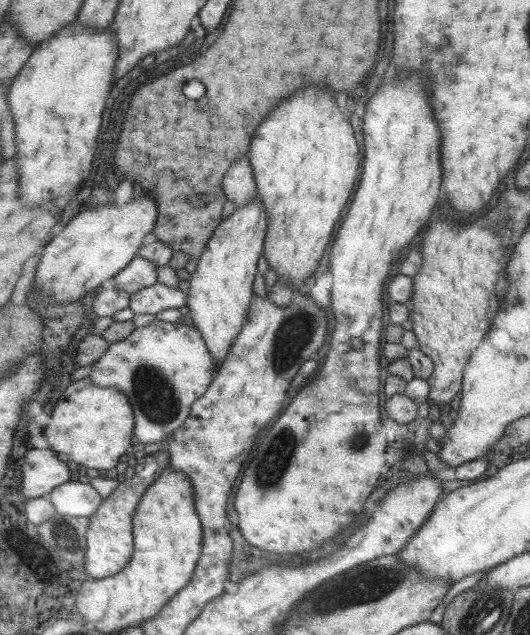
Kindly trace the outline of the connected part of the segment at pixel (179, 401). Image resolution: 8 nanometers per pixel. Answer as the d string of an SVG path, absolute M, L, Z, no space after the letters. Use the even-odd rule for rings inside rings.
M155 319L144 327L138 327L124 340L112 343L110 350L93 364L89 379L100 388L116 387L128 395L135 408L135 436L144 444L165 442L183 426L191 415L193 404L205 395L218 372L215 357L208 351L203 333L196 326L182 324L180 320L164 322Z

